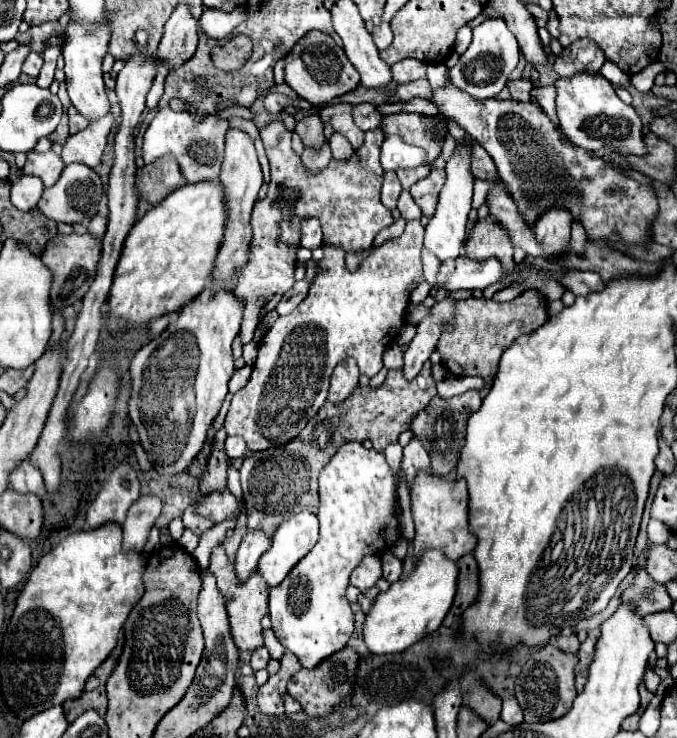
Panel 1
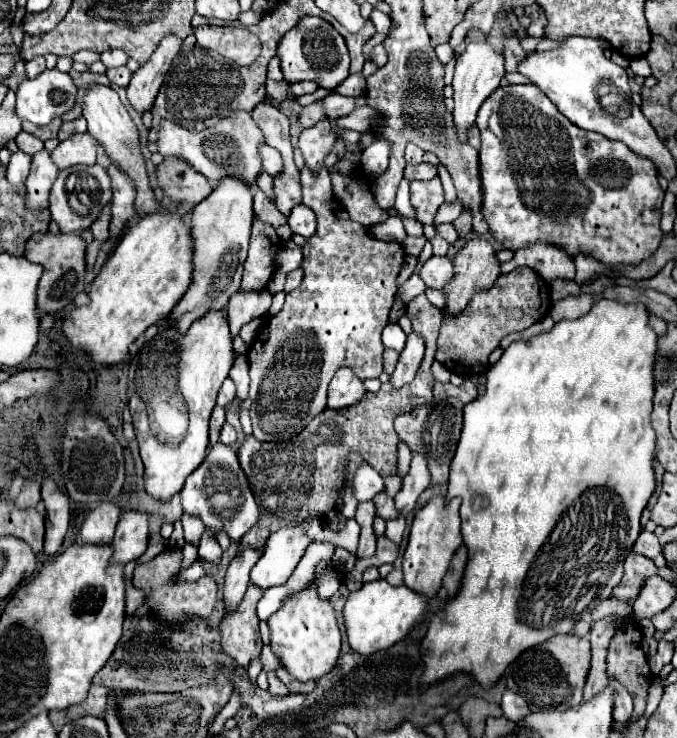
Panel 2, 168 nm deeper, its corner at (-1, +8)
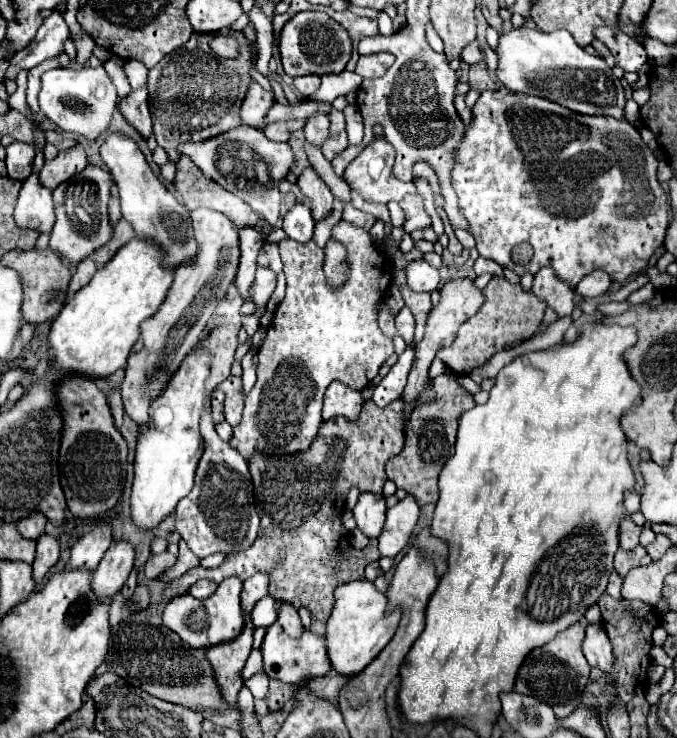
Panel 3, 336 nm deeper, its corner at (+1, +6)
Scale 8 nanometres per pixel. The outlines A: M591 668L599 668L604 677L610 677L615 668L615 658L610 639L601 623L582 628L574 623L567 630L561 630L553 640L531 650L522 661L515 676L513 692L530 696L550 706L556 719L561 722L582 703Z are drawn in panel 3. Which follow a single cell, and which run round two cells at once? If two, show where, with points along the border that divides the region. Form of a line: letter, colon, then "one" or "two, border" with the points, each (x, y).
A: two, border (585, 628), (581, 648), (586, 662), (591, 667)

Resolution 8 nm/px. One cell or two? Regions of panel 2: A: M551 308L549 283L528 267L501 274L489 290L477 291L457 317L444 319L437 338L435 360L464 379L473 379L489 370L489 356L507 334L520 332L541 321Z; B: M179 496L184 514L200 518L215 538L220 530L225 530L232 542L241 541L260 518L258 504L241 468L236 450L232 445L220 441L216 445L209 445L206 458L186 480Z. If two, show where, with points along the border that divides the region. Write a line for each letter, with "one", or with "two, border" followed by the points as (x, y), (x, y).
A: one
B: one

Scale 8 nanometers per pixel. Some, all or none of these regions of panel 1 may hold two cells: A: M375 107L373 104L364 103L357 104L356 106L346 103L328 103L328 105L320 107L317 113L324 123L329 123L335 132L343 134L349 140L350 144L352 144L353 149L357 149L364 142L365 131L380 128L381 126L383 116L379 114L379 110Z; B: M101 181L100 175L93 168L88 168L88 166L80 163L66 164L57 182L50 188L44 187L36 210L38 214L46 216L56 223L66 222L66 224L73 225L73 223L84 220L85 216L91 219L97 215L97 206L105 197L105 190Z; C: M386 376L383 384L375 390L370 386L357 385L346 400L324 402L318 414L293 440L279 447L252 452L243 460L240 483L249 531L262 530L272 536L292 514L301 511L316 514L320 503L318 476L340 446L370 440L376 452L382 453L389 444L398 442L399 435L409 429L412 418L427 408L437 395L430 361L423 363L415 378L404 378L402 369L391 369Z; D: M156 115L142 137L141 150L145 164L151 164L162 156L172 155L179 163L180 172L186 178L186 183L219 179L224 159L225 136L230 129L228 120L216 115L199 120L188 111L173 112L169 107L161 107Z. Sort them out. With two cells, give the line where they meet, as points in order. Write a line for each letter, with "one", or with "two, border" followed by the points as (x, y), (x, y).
A: two, border (354, 106), (352, 108), (352, 119), (364, 131)
B: one
C: one
D: one

